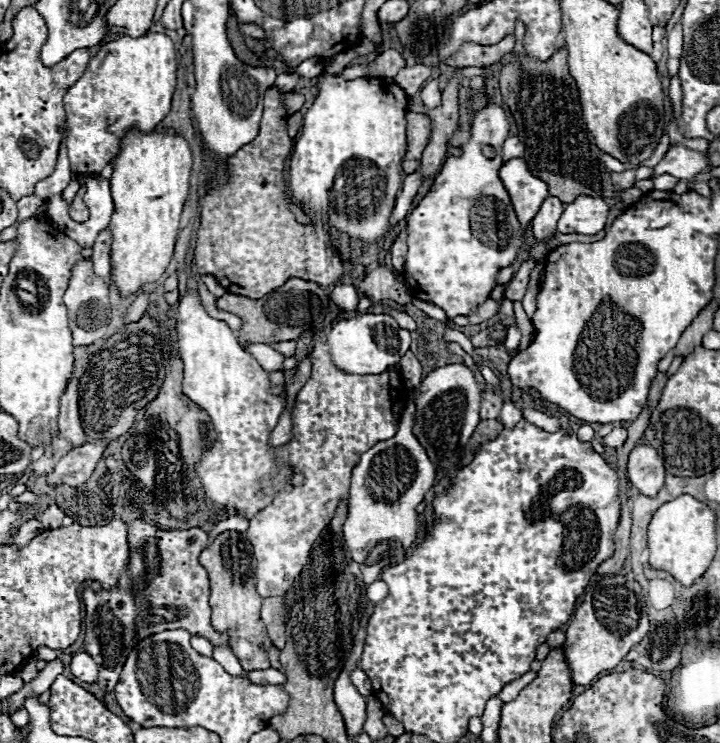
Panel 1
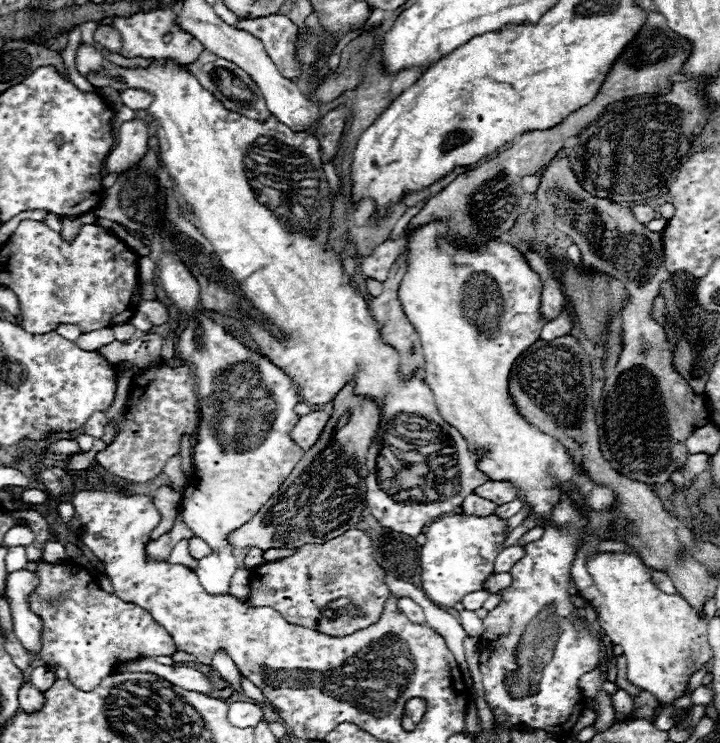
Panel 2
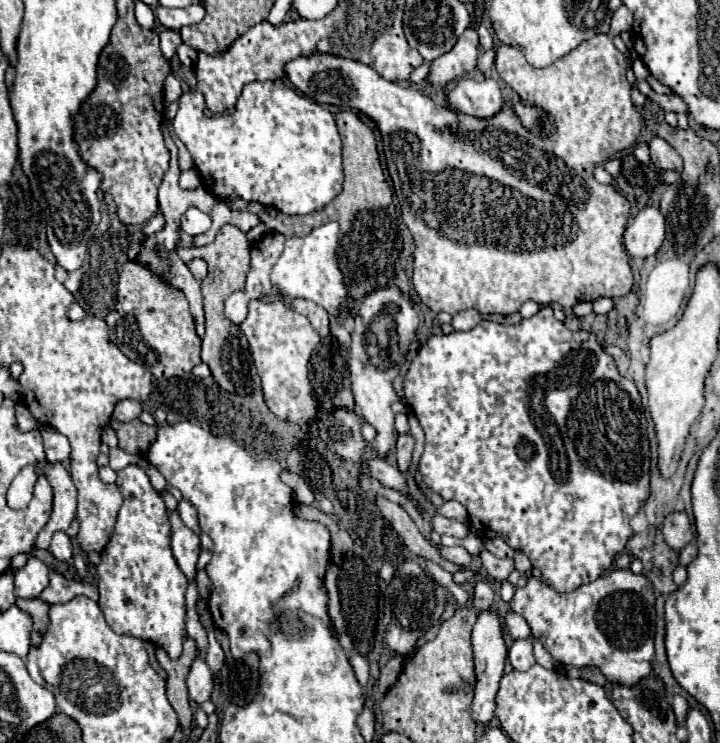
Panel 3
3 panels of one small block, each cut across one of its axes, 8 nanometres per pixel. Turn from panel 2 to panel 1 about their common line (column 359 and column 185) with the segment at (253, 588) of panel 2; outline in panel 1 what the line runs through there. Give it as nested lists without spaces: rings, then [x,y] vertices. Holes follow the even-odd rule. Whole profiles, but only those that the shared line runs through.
[[[134,520],[128,528],[130,558],[118,580],[118,588],[102,588],[98,592],[92,588],[82,590],[86,604],[86,636],[82,648],[96,660],[98,684],[106,692],[118,684],[128,654],[152,634],[184,628],[190,634],[210,640],[212,646],[230,646],[230,634],[220,634],[210,624],[208,574],[198,562],[206,542],[208,534],[200,528],[160,530],[146,520]]]

